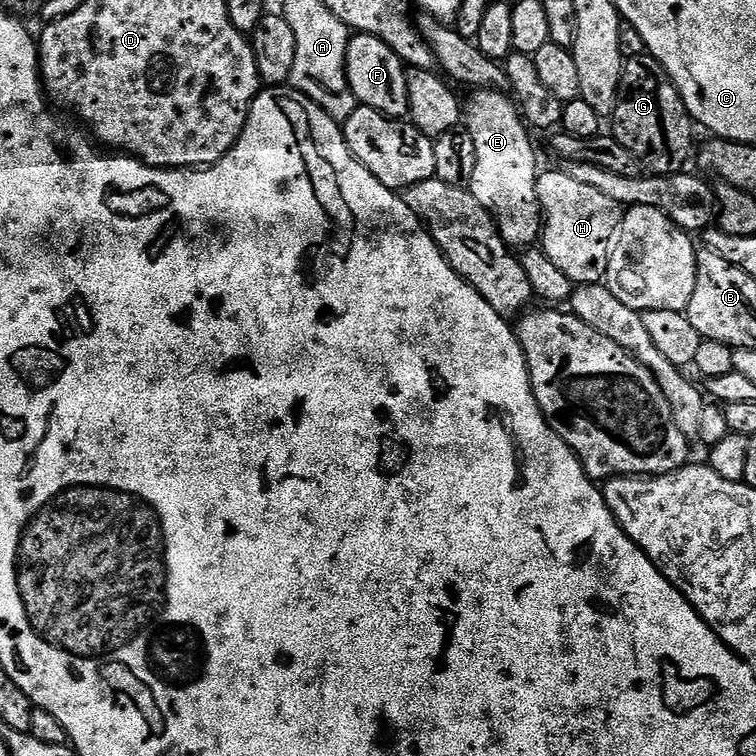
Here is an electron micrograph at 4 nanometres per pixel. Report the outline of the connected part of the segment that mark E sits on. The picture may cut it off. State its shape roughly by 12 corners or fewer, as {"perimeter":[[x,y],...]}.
{"perimeter":[[477,87],[470,191],[513,250],[542,236],[536,148],[511,95]]}

